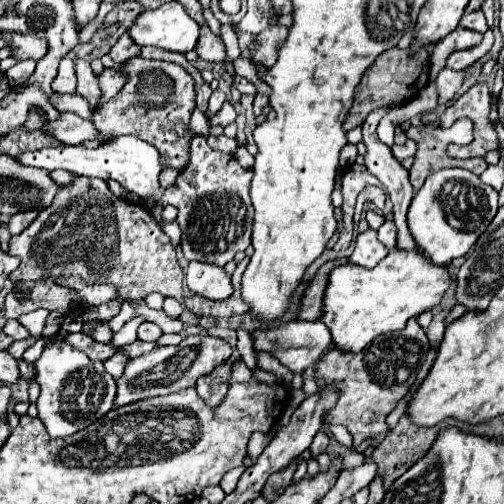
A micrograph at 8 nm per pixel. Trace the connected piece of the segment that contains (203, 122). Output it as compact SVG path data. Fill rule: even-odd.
M196 107L190 118L190 131L194 136L207 137L210 134L210 123L206 115Z

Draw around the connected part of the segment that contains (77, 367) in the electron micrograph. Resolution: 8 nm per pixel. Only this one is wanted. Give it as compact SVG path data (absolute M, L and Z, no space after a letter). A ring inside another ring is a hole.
M60 340L46 344L42 356L36 360L36 368L36 378L40 382L40 396L36 400L38 418L44 422L52 438L72 436L110 412L116 394L116 380L104 370L100 360L92 362L84 352L74 350L70 344ZM82 370L86 376L80 374Z

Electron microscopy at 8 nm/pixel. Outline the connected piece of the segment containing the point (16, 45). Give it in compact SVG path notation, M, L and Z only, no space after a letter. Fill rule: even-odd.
M4 32L4 38L12 42L14 56L18 56L22 60L26 60L26 58L40 60L48 52L48 42L44 38L20 36L20 34L6 34L6 32Z

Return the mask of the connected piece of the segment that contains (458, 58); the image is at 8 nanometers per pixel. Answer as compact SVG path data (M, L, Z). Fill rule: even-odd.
M486 30L484 40L478 46L470 48L470 50L458 50L456 54L450 54L450 58L446 60L446 66L452 68L452 70L464 70L464 68L468 68L470 64L474 64L476 60L480 60L490 50L492 42L494 42L492 30Z

